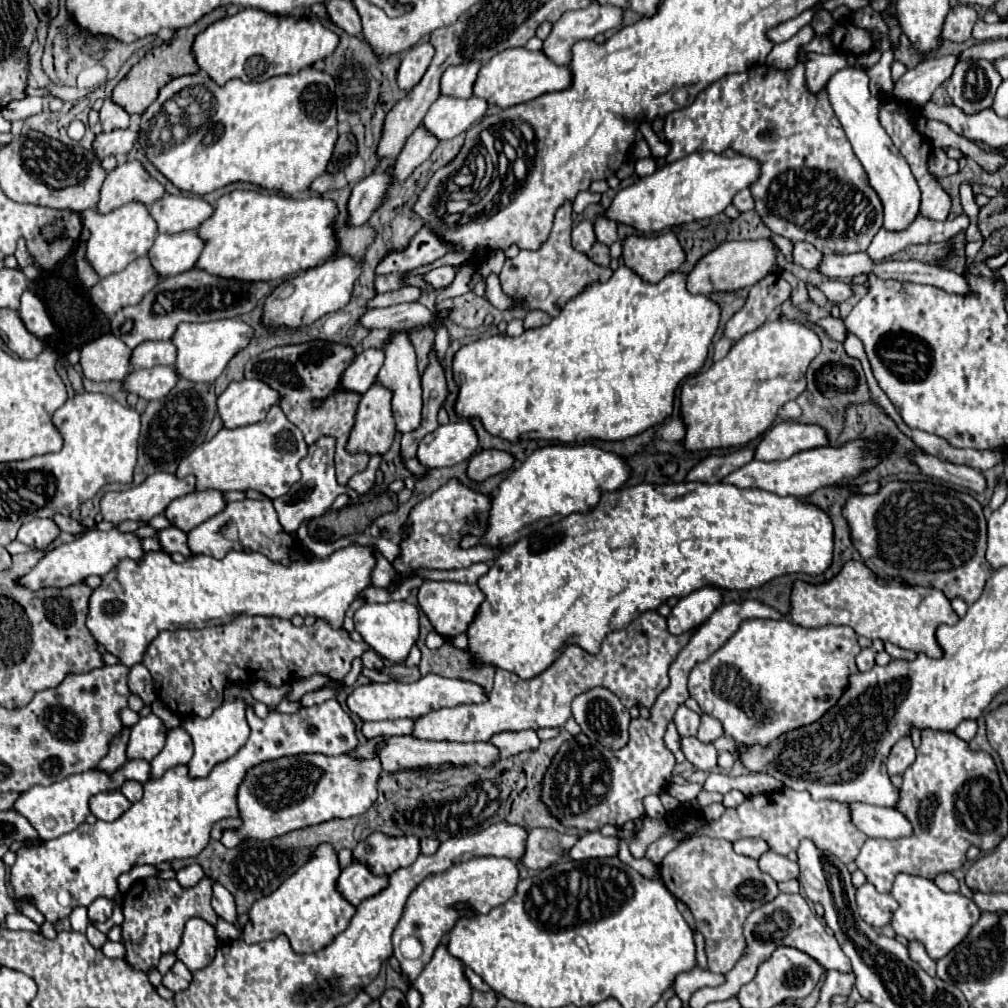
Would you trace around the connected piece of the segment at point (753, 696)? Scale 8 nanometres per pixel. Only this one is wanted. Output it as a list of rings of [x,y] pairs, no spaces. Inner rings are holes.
[[[744,620],[736,634],[704,662],[696,664],[688,678],[688,692],[704,714],[720,720],[724,734],[742,746],[770,744],[778,736],[820,720],[848,688],[848,676],[858,672],[856,656],[860,646],[850,626],[802,628],[788,620]]]

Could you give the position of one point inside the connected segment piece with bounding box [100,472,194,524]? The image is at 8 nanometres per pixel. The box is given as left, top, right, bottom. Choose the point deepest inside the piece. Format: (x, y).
(152, 497)

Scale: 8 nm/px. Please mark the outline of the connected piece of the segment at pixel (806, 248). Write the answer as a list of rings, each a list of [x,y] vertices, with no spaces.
[[[794,242],[794,264],[800,264],[806,270],[818,270],[822,262],[822,252],[808,242]]]

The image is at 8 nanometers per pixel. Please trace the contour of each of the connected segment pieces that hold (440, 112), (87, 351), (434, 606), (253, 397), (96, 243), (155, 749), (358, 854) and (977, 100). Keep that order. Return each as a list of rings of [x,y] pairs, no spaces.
[[[440,96],[428,110],[424,118],[424,126],[438,138],[450,140],[462,132],[466,132],[474,122],[482,120],[488,110],[488,102],[482,98],[454,98],[454,96]]]
[[[112,334],[100,336],[82,348],[82,372],[94,382],[122,382],[130,372],[132,348]]]
[[[424,580],[424,584],[420,586],[420,594],[418,594],[418,602],[420,608],[426,612],[426,616],[432,622],[432,628],[446,636],[446,638],[454,638],[458,634],[468,632],[468,626],[472,624],[480,604],[484,600],[482,590],[476,584],[460,584],[460,582],[432,582],[432,580]]]
[[[236,380],[216,400],[216,416],[232,430],[262,422],[270,406],[280,404],[280,394],[262,380]]]
[[[130,202],[122,208],[116,208],[108,214],[98,214],[96,210],[84,210],[82,212],[84,226],[92,232],[90,240],[86,242],[86,258],[92,264],[92,268],[98,272],[100,278],[124,270],[132,260],[144,256],[150,246],[154,244],[154,238],[158,234],[156,222],[150,216],[150,210],[142,202]]]
[[[148,714],[140,718],[136,726],[132,726],[130,742],[128,742],[128,758],[144,758],[152,760],[166,742],[166,726],[156,714]]]
[[[374,832],[354,848],[356,862],[368,862],[374,874],[390,874],[398,868],[410,866],[420,854],[418,836],[386,836]]]
[[[960,60],[948,80],[948,96],[966,114],[982,112],[992,106],[994,92],[1002,76],[988,60]]]

